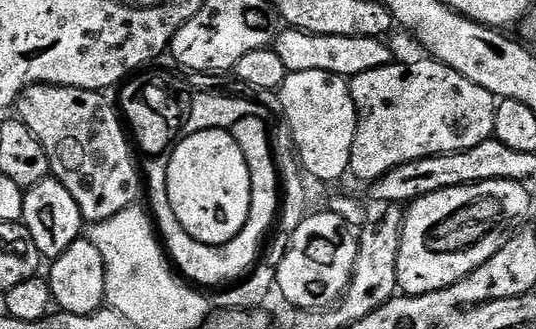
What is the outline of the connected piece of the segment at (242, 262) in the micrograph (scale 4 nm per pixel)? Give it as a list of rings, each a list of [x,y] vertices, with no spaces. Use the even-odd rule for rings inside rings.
[[[157,189],[157,193],[147,193],[147,203],[150,205],[148,208],[155,222],[156,232],[163,242],[163,248],[170,262],[176,266],[182,278],[188,279],[197,287],[205,287],[201,285],[225,287],[230,283],[240,282],[253,266],[258,264],[257,252],[261,249],[261,240],[268,235],[269,228],[272,227],[273,220],[279,212],[279,206],[273,201],[273,193],[253,193],[251,211],[247,215],[247,223],[243,223],[243,231],[239,231],[239,235],[235,235],[235,239],[227,243],[208,245],[199,243],[194,237],[187,235],[179,219],[175,219],[175,211],[171,211],[167,193],[161,193],[161,189]]]

